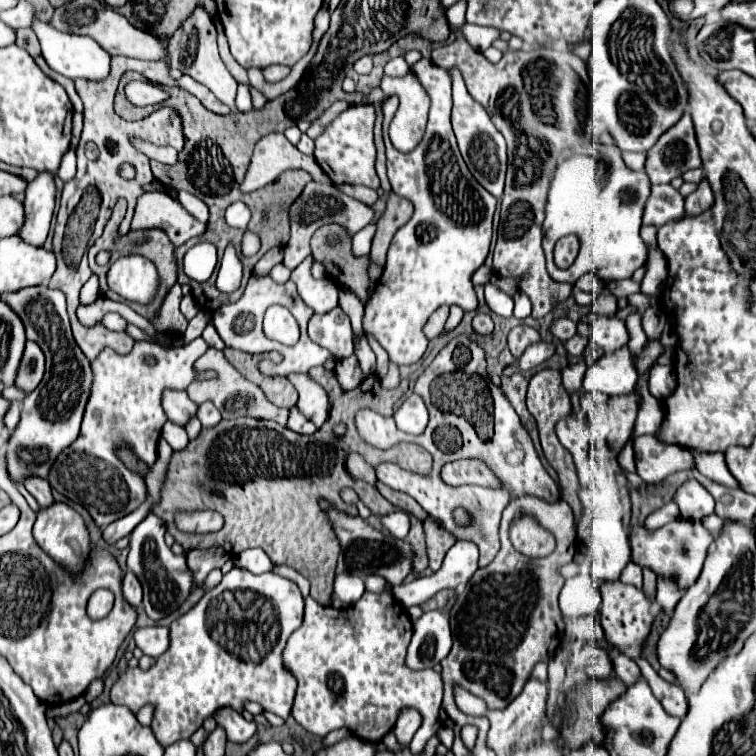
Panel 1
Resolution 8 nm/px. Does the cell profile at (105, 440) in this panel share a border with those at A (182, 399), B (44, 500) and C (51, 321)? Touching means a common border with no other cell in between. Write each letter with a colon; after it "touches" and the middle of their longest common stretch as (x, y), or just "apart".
A: touches (162, 397)
B: touches (49, 484)
C: touches (81, 422)

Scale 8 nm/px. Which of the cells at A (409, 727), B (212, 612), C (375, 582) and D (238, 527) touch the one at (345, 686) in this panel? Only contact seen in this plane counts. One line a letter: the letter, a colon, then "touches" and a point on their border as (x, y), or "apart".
A: touches (419, 726)
B: touches (283, 662)
C: touches (377, 592)
D: touches (318, 601)

